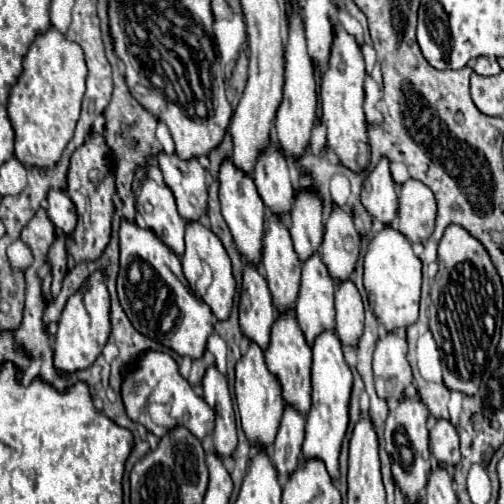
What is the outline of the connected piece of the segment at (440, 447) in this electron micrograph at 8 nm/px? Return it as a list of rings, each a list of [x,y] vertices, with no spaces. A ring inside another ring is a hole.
[[[437,420],[431,424],[429,450],[433,452],[433,458],[439,462],[439,466],[453,470],[453,466],[459,464],[459,436],[449,420]]]

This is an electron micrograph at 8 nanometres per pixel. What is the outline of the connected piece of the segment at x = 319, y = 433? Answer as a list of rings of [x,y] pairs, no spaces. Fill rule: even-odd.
[[[327,330],[315,338],[313,344],[313,402],[307,414],[305,426],[305,442],[303,442],[303,456],[323,460],[333,484],[339,480],[339,452],[341,444],[349,426],[349,402],[351,402],[351,388],[353,376],[351,368],[347,366],[341,350],[341,342],[333,330]]]

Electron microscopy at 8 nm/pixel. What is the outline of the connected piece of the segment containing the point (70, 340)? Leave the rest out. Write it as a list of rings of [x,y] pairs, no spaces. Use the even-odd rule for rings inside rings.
[[[93,272],[93,276],[89,276],[89,280],[67,300],[61,314],[59,330],[55,334],[55,368],[59,372],[89,368],[107,344],[110,332],[109,292],[105,286],[105,274]]]

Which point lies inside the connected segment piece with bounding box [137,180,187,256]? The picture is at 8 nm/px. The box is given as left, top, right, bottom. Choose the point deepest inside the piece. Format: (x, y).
(161, 216)

